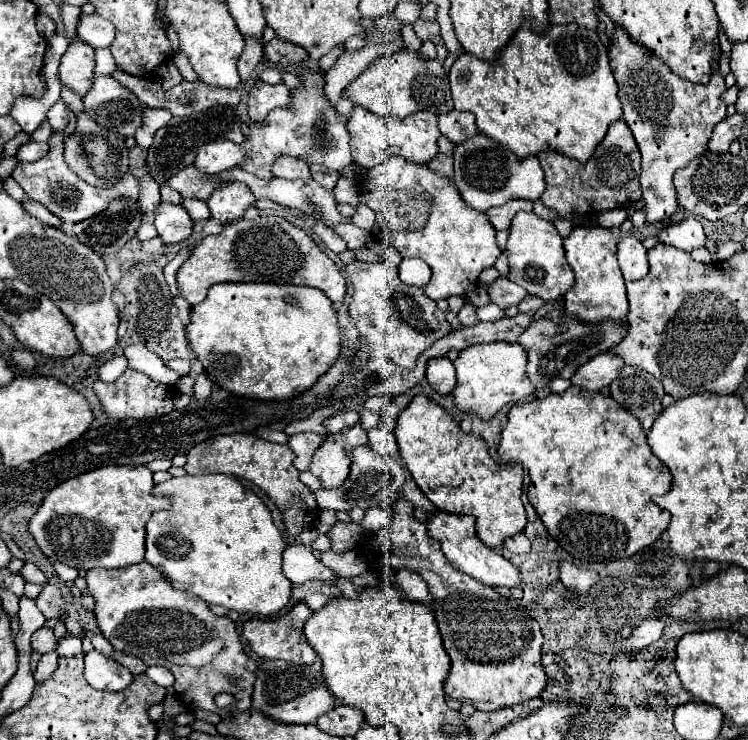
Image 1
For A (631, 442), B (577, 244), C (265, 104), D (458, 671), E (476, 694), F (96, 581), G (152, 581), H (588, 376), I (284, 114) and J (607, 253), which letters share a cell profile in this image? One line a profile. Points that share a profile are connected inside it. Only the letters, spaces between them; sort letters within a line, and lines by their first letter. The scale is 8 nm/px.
A
B J
C
D E
F G
H
I

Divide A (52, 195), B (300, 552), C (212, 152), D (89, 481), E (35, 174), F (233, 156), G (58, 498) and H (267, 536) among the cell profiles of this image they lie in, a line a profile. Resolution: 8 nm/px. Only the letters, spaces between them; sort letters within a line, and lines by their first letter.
A E
B
C F
D G
H

